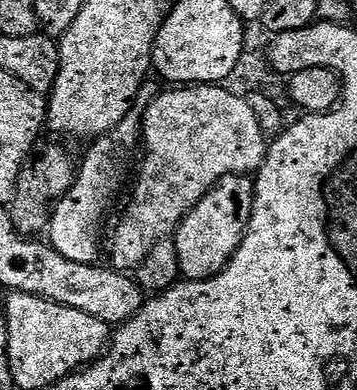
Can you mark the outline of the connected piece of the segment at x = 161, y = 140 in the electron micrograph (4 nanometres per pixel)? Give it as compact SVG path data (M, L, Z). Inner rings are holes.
M189 85L184 89L169 89L166 95L161 95L149 108L145 111L145 123L140 124L139 135L143 140L143 147L145 143L145 156L141 159L141 168L137 171L137 180L133 183L133 192L129 195L129 204L125 207L125 212L121 215L121 220L117 223L117 228L113 231L113 240L108 240L107 255L109 251L108 262L111 264L113 270L122 273L132 272L134 269L139 268L146 258L151 255L152 247L164 237L165 234L172 232L177 224L184 219L185 214L198 203L198 201L207 194L210 189L221 182L226 175L235 175L238 177L244 176L244 171L249 173L256 172L260 167L262 159L265 158L267 150L267 139L261 130L259 121L255 121L255 113L251 113L251 105L248 98L240 99L239 97L232 96L227 93L219 85Z

